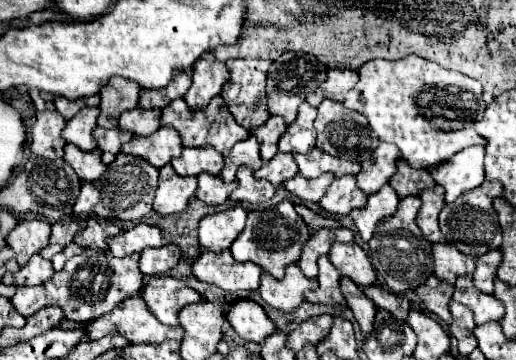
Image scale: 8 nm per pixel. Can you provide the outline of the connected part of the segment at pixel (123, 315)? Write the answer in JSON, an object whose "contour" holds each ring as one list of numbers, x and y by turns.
{"contour":[[140,296,126,298,126,300,122,302,122,306,114,308,110,314,104,314,104,316,100,316,100,318,96,318,96,320,90,320,88,324,62,322,60,328,64,328,64,330,84,328,86,334,88,334,90,338,94,338,94,340,98,340,98,338,102,338,102,336,106,336,106,334,118,332,118,334,122,334,124,338,128,338,132,344,144,344,144,342,148,342,148,344,160,344,160,342,166,342,166,340,178,340,178,342,180,342,182,336,184,336,184,328,180,328,180,326,174,328,174,326,160,324,160,320,156,320,156,318,152,316,152,312,148,312,148,306,144,304,144,300,142,300]]}

